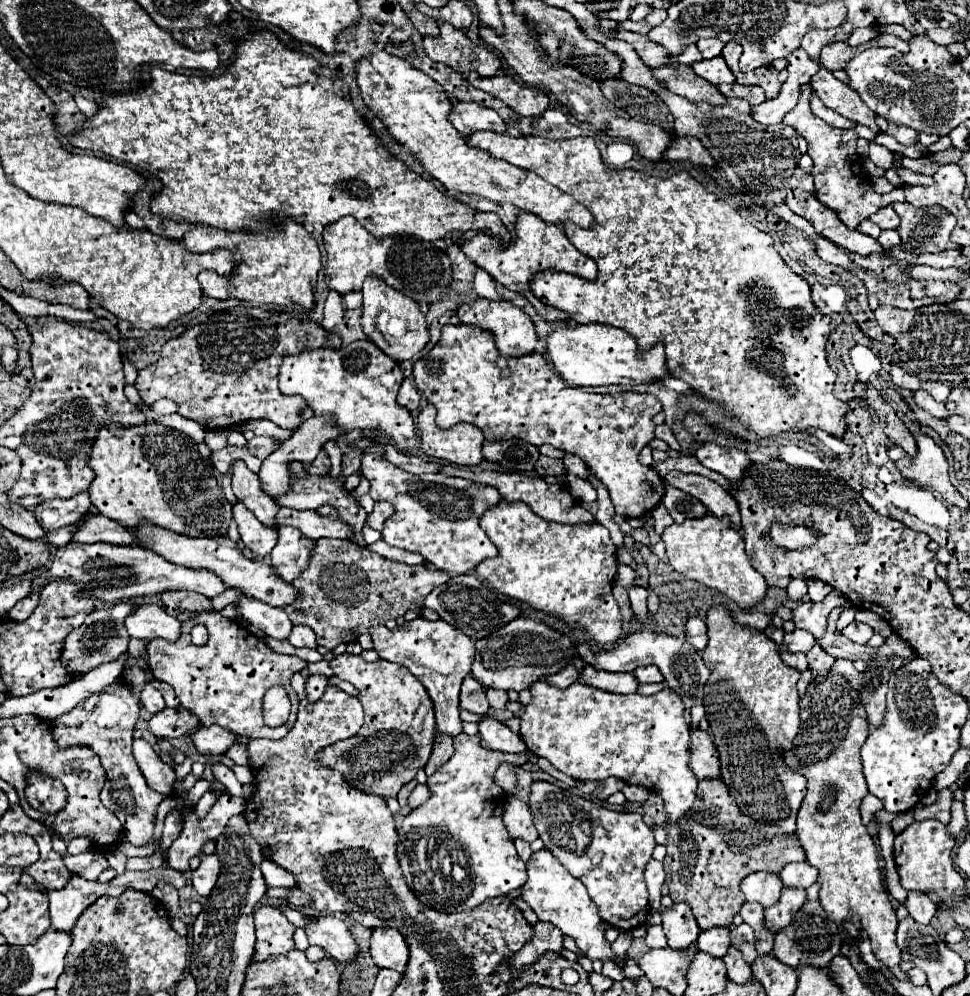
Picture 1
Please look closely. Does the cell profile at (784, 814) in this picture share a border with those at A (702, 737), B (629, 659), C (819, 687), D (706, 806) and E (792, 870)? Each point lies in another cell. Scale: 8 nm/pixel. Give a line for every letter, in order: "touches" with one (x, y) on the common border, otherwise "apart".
A: touches (717, 752)
B: touches (708, 676)
C: touches (795, 769)
D: touches (751, 815)
E: apart

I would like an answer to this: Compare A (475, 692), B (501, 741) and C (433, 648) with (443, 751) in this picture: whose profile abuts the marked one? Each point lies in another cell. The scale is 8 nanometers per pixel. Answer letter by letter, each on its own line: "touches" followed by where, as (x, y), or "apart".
A: apart
B: apart
C: touches (446, 733)

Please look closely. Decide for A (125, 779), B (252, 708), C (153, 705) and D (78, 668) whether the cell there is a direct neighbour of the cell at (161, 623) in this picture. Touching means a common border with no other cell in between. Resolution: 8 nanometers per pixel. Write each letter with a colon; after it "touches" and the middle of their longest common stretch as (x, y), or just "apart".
A: apart
B: touches (166, 640)
C: apart
D: touches (126, 618)

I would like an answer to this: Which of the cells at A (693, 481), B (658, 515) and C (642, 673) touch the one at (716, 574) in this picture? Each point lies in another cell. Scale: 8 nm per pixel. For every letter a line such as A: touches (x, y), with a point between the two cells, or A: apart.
A: touches (727, 518)
B: touches (666, 527)
C: apart

